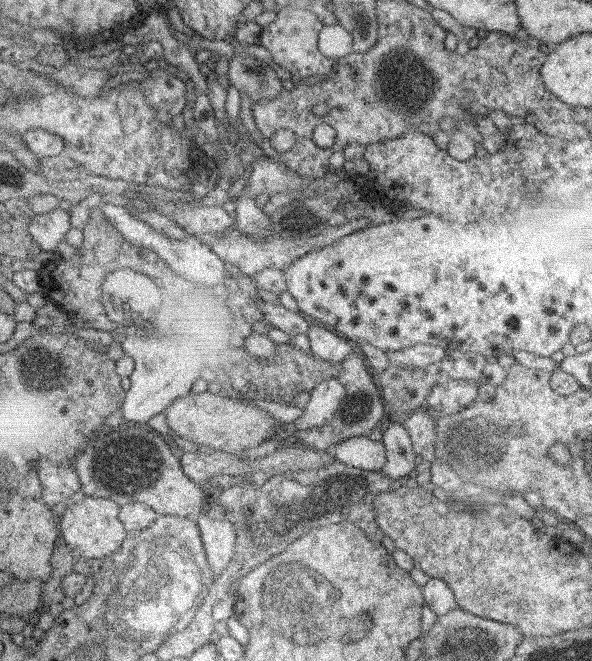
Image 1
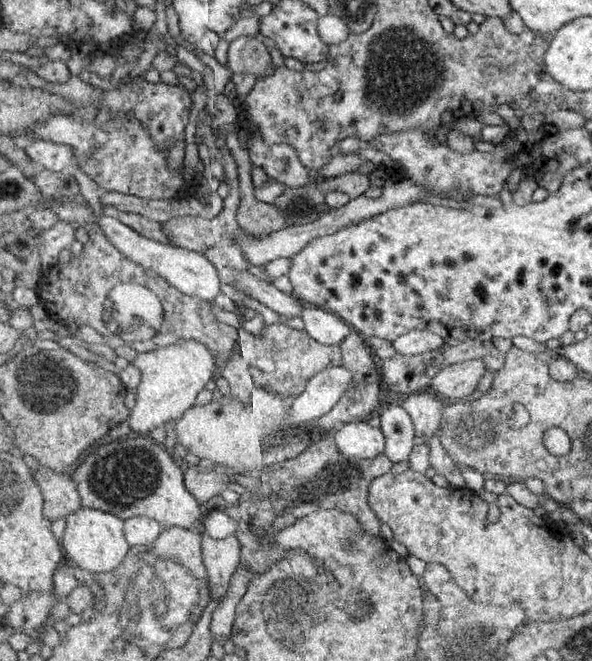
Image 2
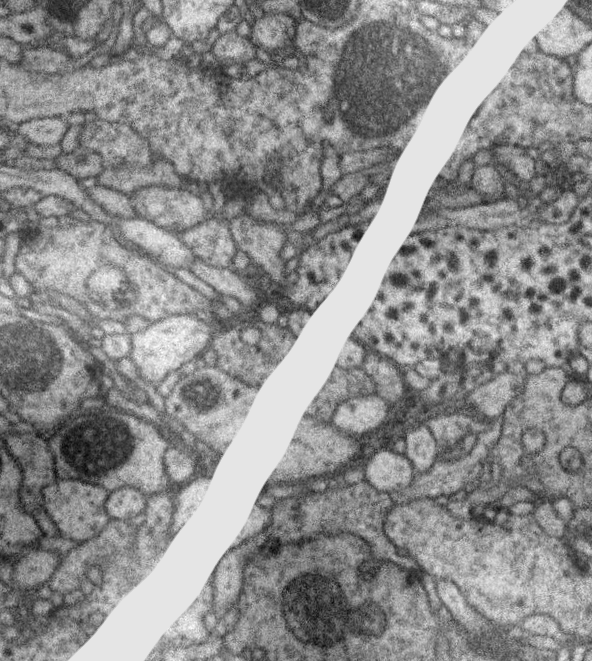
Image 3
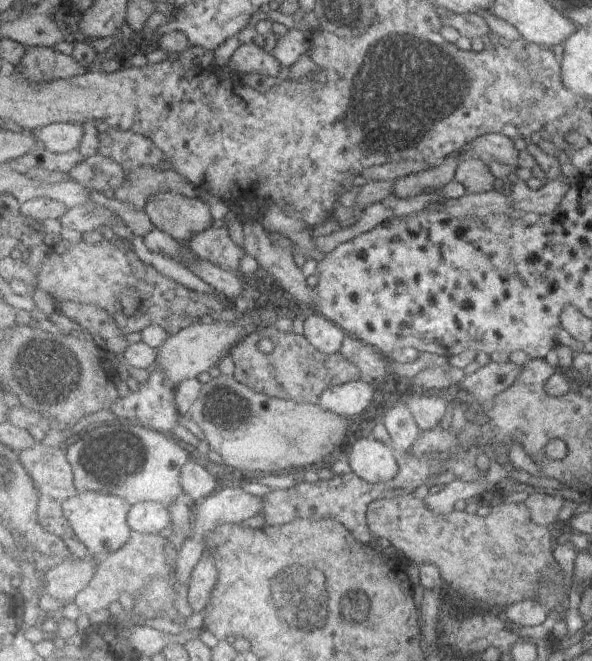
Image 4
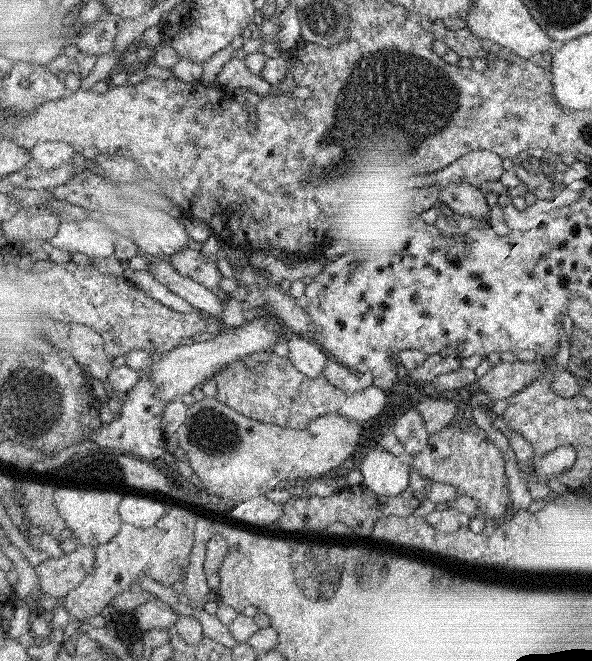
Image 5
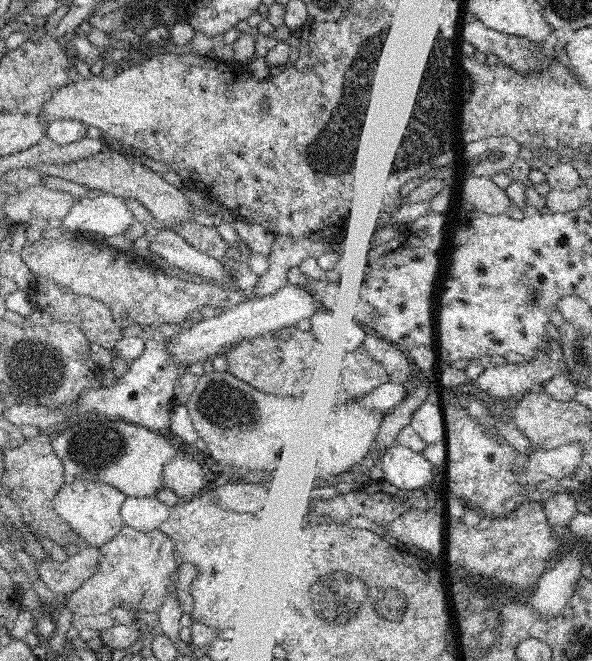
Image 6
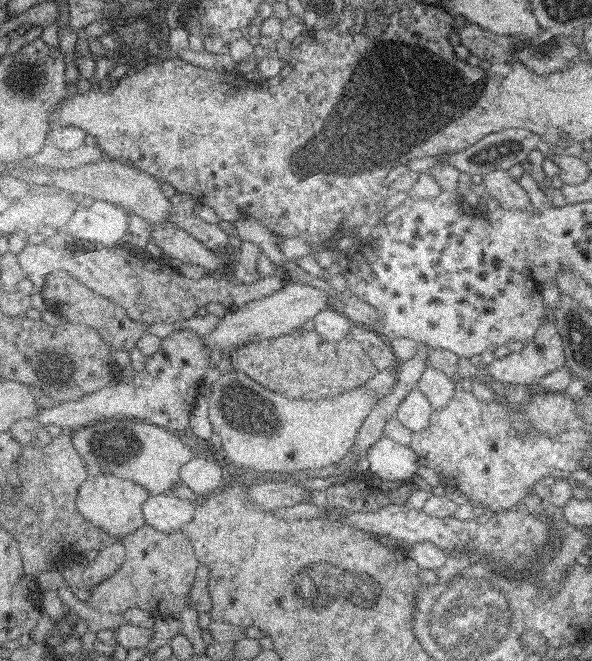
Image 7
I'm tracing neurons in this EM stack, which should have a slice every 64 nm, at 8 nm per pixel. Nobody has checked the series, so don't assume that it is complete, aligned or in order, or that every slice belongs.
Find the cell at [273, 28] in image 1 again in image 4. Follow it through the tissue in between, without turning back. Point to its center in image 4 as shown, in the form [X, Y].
[288, 49]

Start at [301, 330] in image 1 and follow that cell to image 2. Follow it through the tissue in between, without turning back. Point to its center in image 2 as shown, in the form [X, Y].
[282, 303]

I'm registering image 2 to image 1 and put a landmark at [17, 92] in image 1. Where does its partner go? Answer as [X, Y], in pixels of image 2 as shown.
[19, 106]

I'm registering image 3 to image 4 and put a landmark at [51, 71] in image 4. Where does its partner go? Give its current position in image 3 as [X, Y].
[46, 68]

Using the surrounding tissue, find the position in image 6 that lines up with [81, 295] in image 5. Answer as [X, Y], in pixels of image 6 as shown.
[90, 271]

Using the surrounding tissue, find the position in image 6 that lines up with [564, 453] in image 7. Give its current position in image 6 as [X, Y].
[565, 463]

